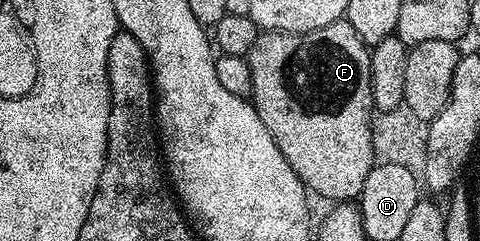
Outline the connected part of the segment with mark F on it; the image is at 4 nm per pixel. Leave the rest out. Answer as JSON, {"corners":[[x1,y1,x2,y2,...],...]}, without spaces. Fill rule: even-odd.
{"corners":[[347,18,309,32,261,31,246,57,252,79,250,103,258,118,262,118,262,126,270,130,270,138,274,138,278,150,282,150,282,158,290,162,290,170,298,174,305,189,312,194,317,192,328,200,336,200,332,202,355,201,374,167,371,57,369,45,358,38,358,33]]}

